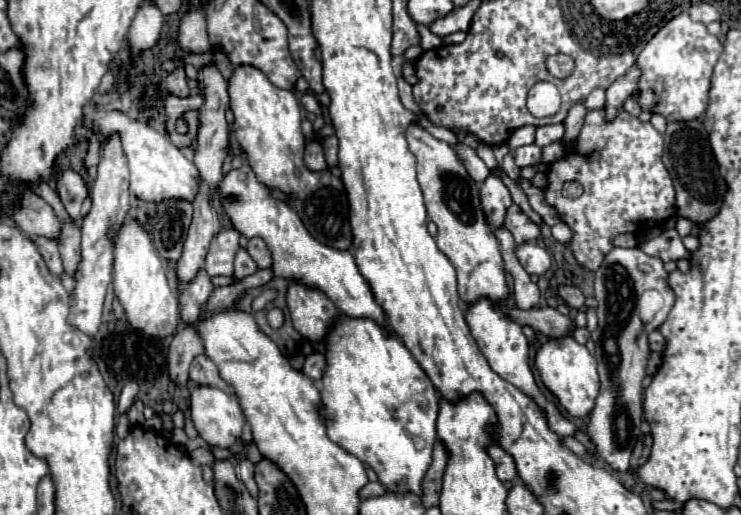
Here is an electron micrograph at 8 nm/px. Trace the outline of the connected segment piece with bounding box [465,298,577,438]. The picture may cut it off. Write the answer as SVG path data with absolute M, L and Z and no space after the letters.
M481 298L477 304L473 306L467 306L465 308L465 320L471 328L471 334L477 342L477 346L481 348L483 356L487 358L489 366L507 382L511 382L513 386L517 386L521 392L525 392L529 398L533 398L533 402L537 402L537 406L541 406L541 410L545 410L547 414L547 422L549 422L549 428L557 434L557 436L573 436L575 434L575 426L565 418L561 416L561 412L557 410L557 406L553 402L549 402L545 398L545 394L539 390L537 382L535 382L535 376L531 372L531 364L529 364L529 342L521 330L521 326L509 318L505 318L501 314L501 308L495 306L491 300L487 298Z

